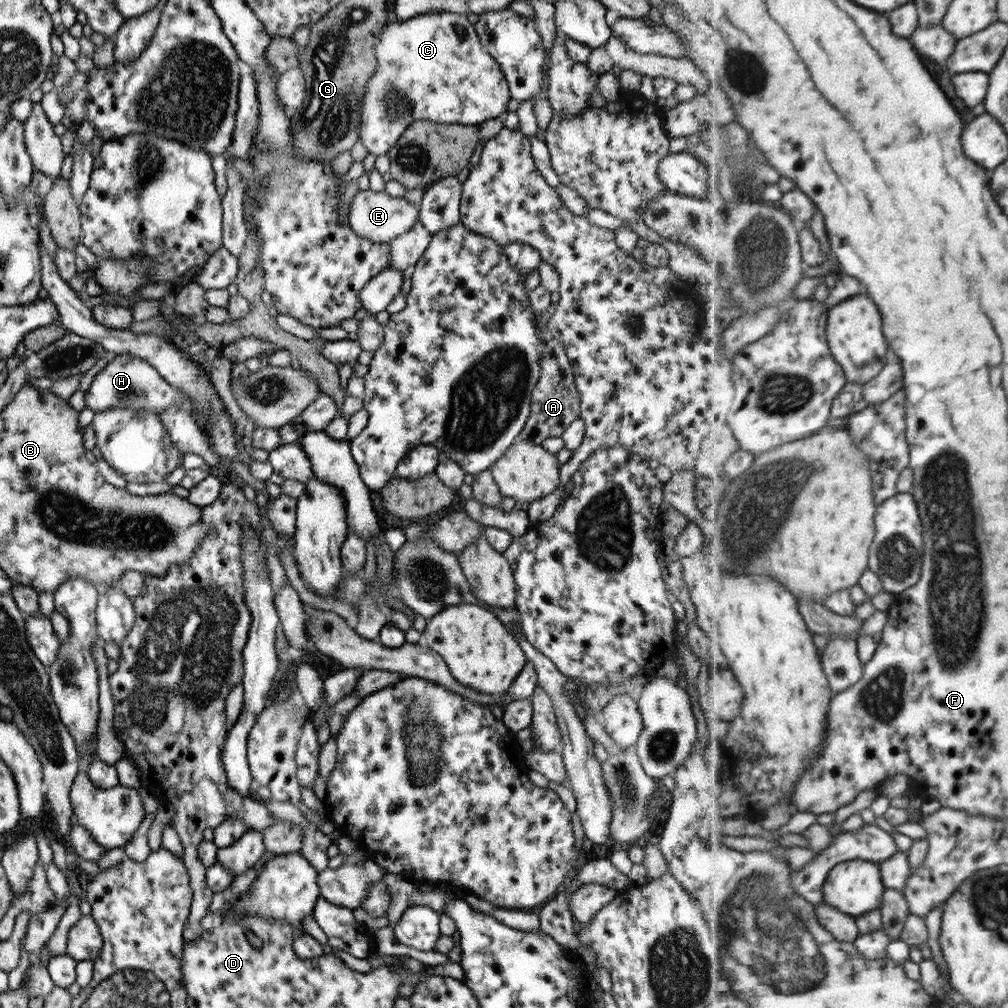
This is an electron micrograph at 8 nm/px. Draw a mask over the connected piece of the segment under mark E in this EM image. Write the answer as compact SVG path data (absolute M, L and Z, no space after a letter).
M359 191L349 206L349 225L352 230L366 240L388 243L401 234L408 232L419 220L419 208L404 197L392 197L388 193Z

